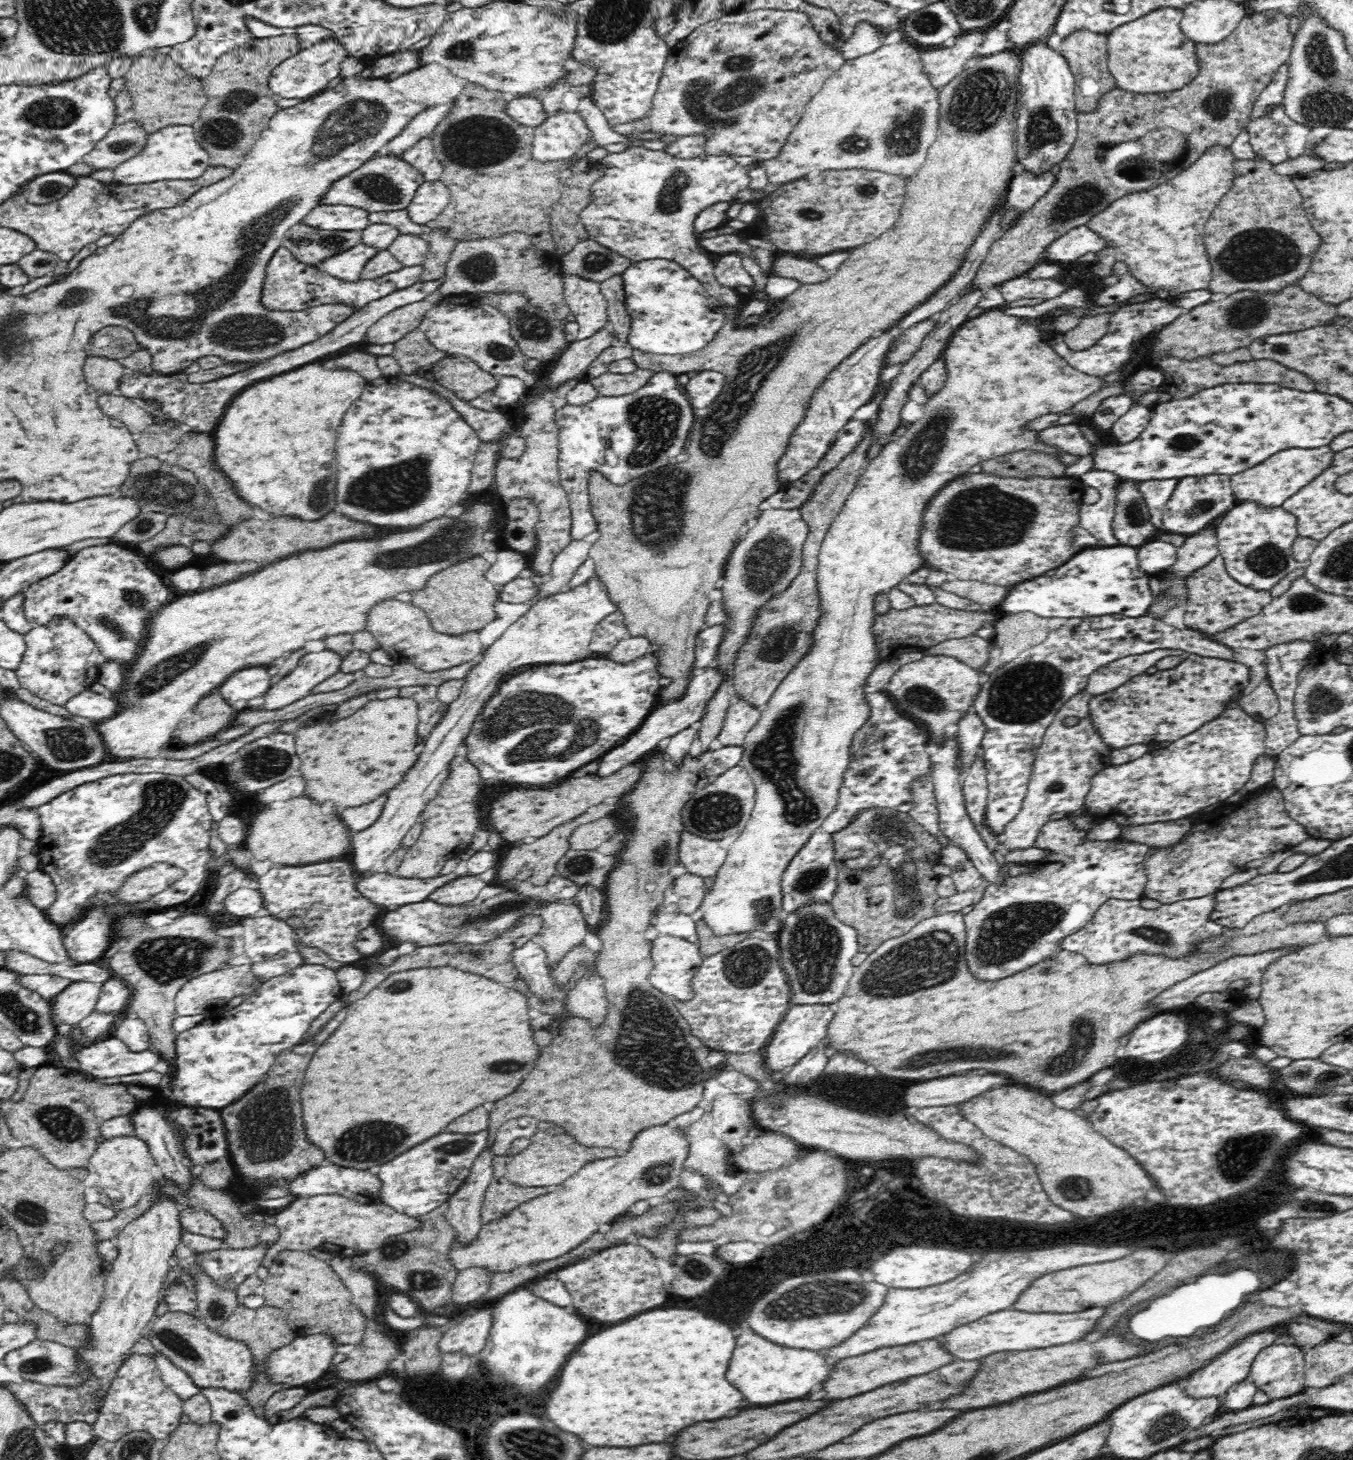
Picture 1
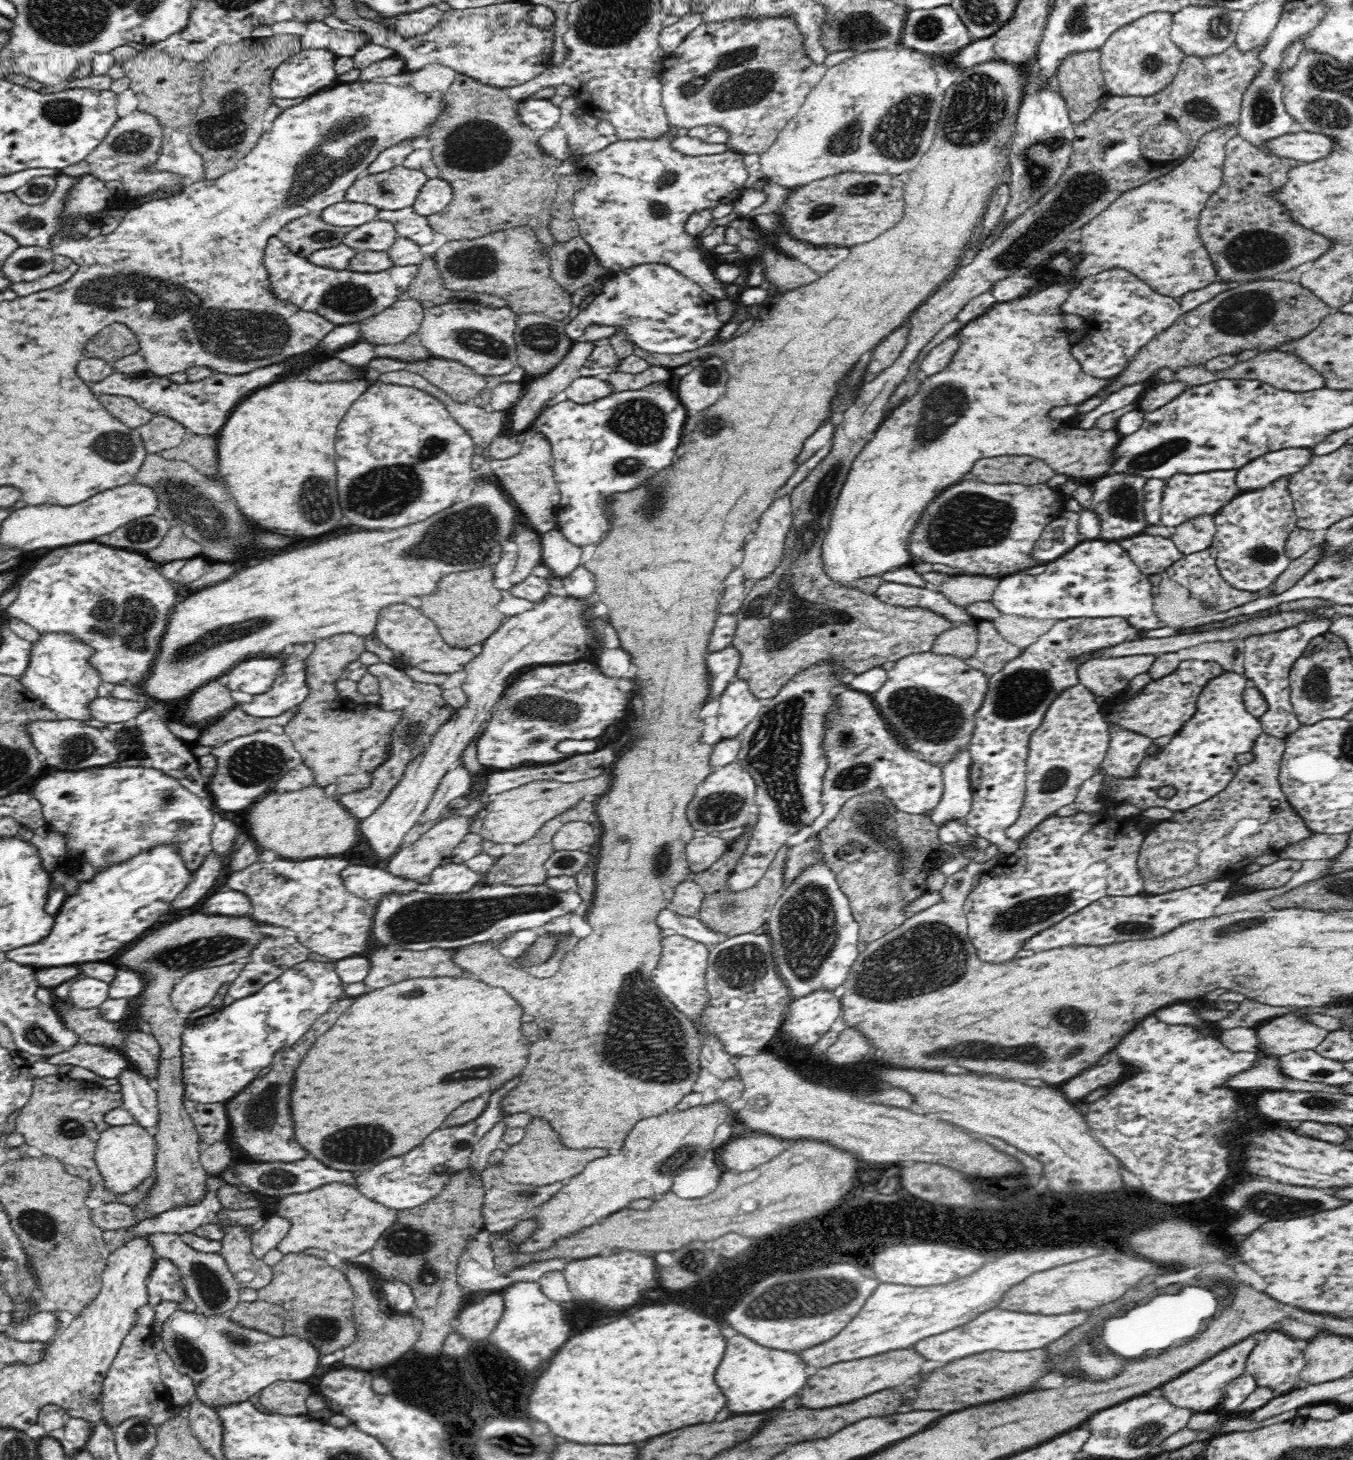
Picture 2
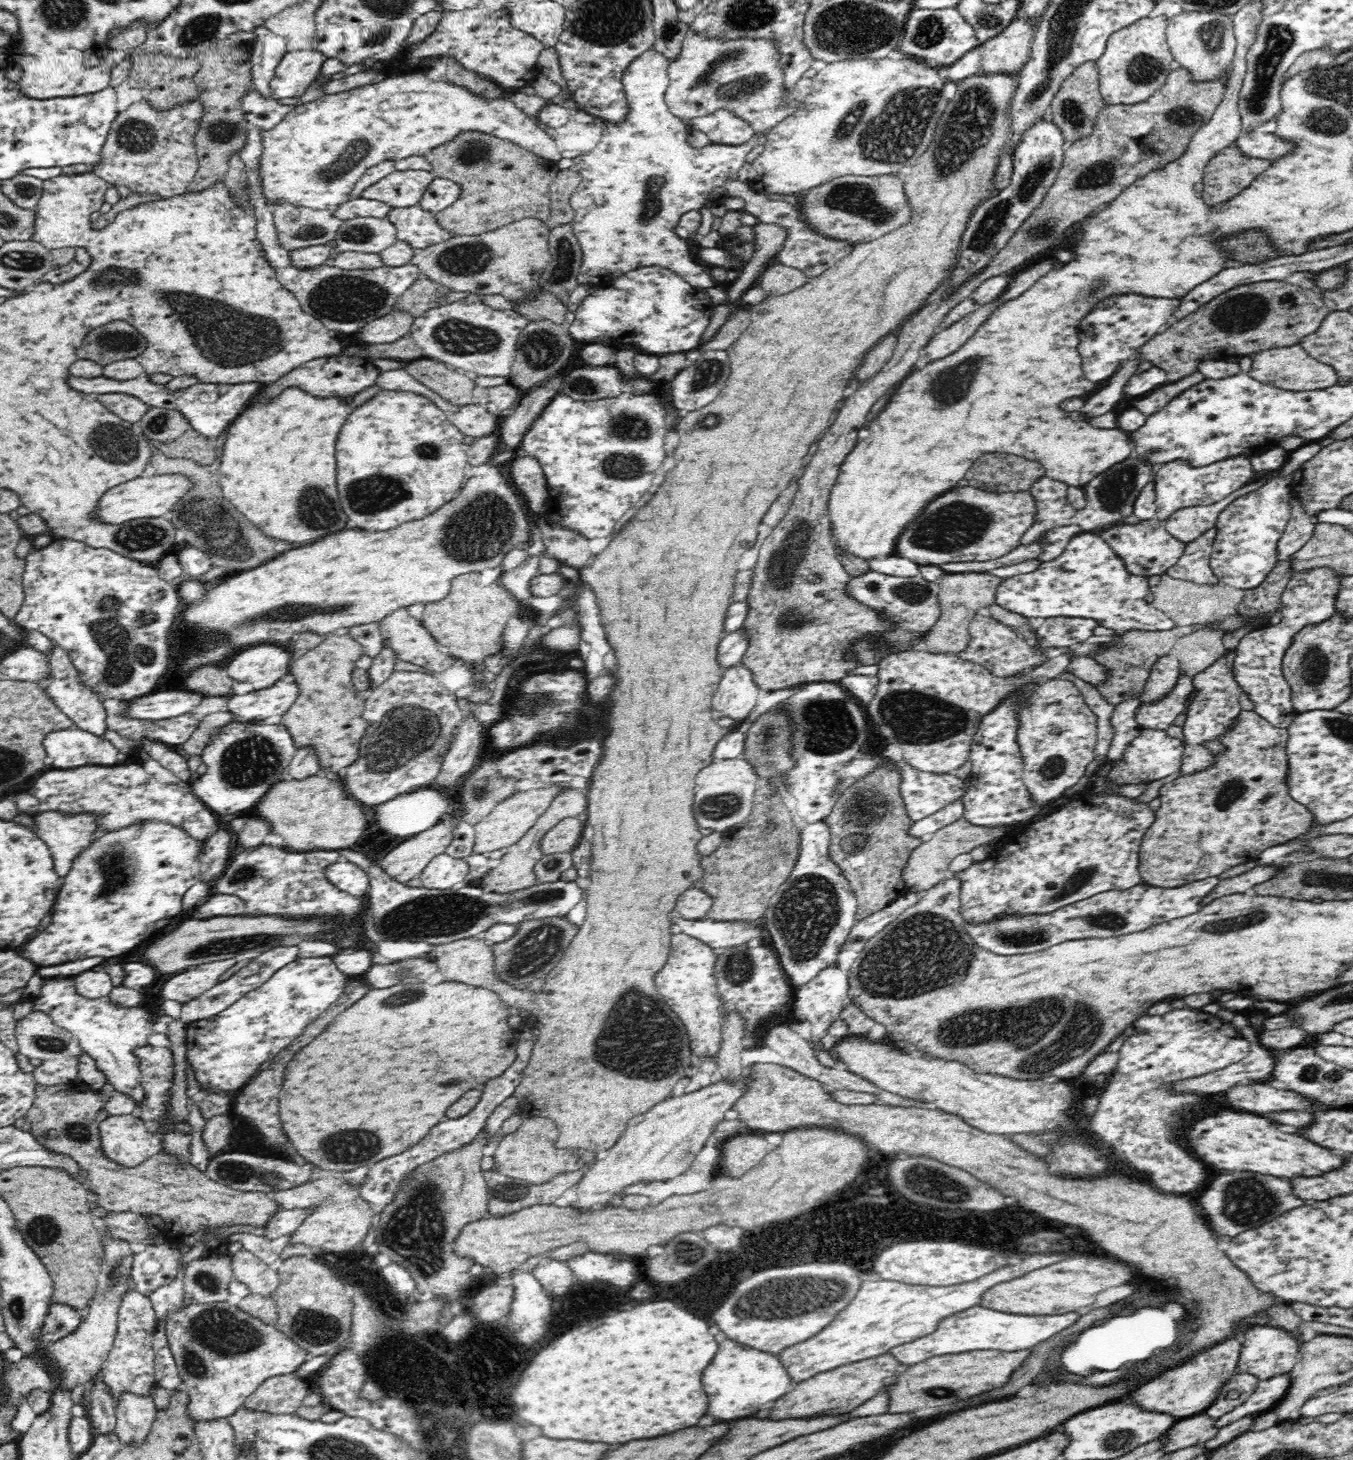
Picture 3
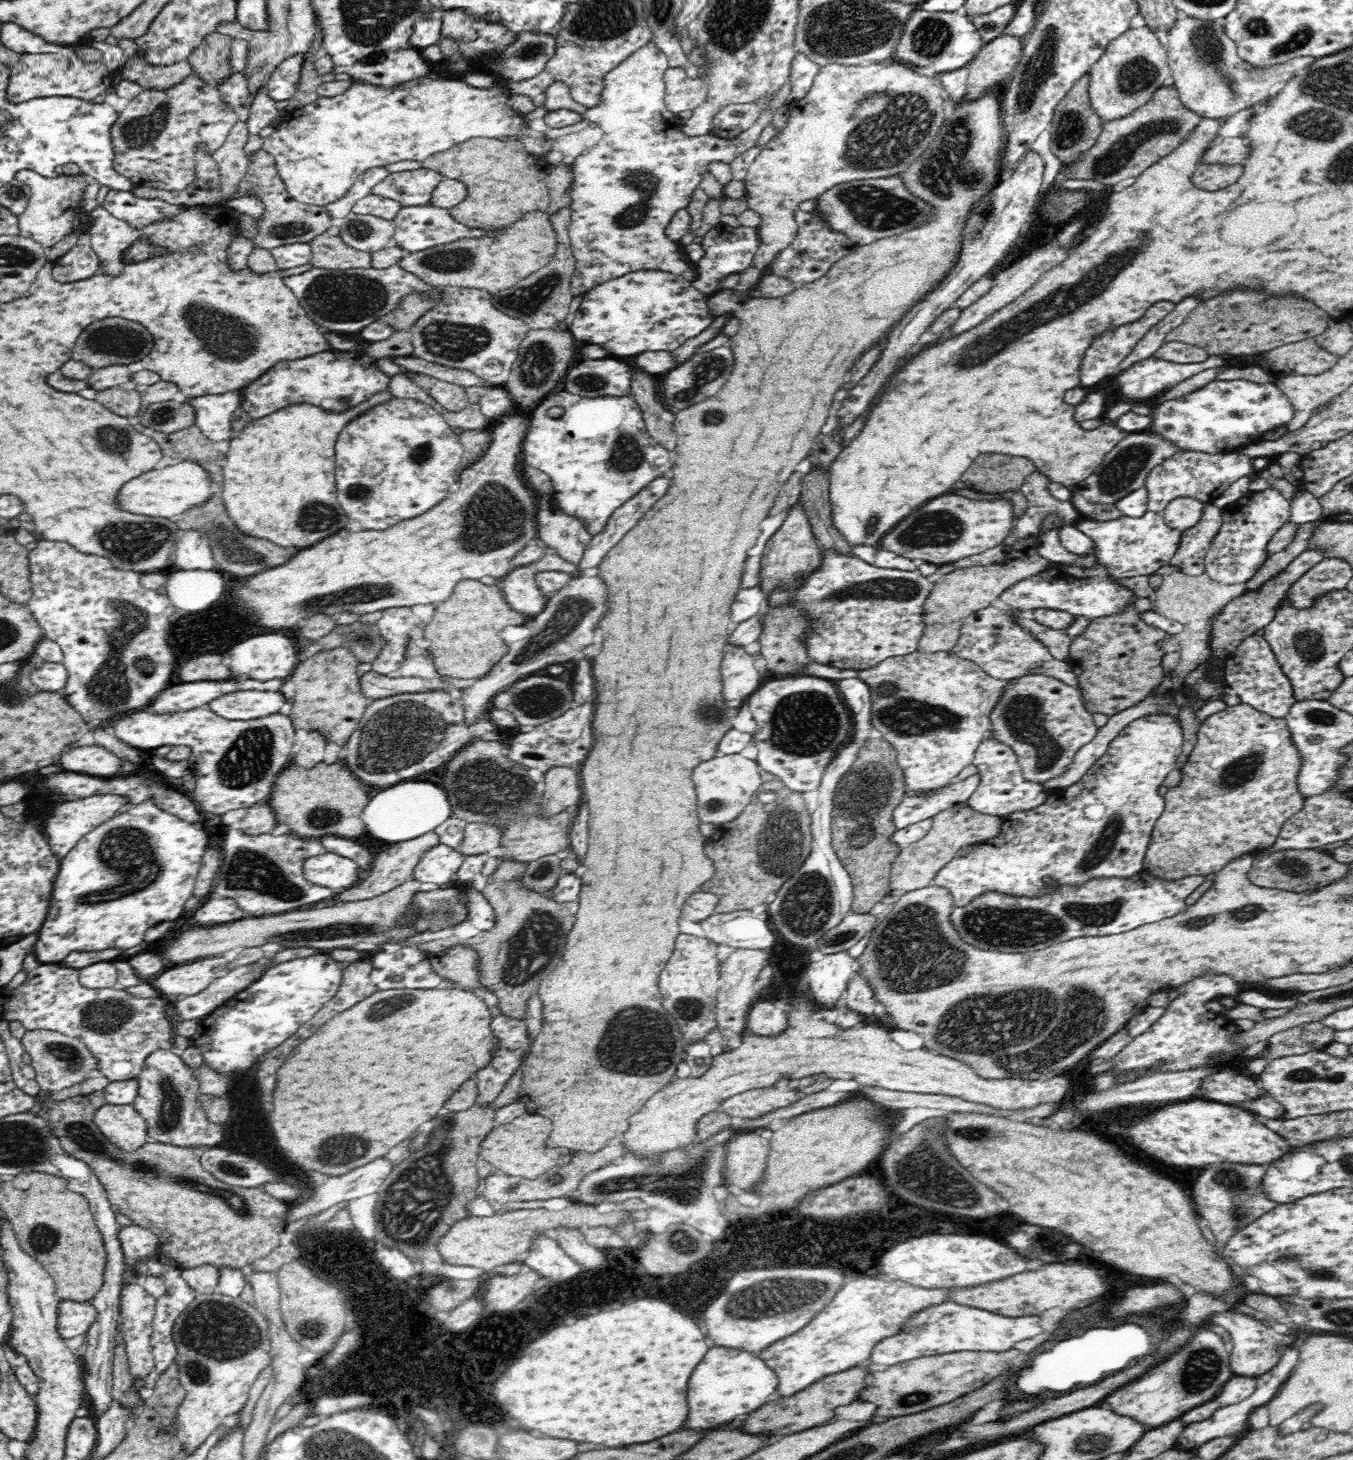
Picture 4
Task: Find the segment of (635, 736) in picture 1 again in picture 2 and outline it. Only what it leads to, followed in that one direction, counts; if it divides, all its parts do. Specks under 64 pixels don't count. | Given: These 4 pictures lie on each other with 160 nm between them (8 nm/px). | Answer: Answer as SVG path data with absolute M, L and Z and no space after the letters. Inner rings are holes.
M732 646L726 647L714 654L708 654L706 664L708 664L708 670L714 672L714 676L716 676L716 678L708 680L710 690L712 690L708 696L708 702L712 702L716 699L719 700L719 696L736 677L736 670L740 664L740 653Z

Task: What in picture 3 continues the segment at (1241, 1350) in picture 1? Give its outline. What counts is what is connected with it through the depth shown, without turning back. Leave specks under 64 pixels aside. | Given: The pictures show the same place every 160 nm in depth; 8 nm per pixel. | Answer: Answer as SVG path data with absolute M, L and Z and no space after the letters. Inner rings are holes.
M1235 1338L1225 1340L1223 1343L1215 1344L1206 1352L1188 1359L1186 1364L1162 1372L1152 1382L1140 1386L1136 1392L1130 1394L1132 1402L1140 1404L1146 1410L1163 1412L1174 1416L1174 1418L1191 1417L1204 1412L1212 1406L1212 1402L1218 1398L1221 1388L1227 1383L1228 1378L1234 1376L1234 1370L1238 1370L1238 1361L1243 1344Z

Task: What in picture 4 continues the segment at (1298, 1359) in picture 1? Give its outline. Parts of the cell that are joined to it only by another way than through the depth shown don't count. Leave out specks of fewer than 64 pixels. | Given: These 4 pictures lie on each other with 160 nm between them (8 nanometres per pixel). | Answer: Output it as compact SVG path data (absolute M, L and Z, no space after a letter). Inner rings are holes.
M1229 1308L1228 1312L1211 1316L1211 1324L1223 1326L1231 1334L1233 1346L1230 1355L1230 1368L1234 1374L1247 1377L1259 1377L1272 1370L1282 1358L1287 1349L1286 1346L1294 1343L1296 1336L1284 1336L1279 1334L1273 1327L1260 1323L1254 1317L1250 1317Z

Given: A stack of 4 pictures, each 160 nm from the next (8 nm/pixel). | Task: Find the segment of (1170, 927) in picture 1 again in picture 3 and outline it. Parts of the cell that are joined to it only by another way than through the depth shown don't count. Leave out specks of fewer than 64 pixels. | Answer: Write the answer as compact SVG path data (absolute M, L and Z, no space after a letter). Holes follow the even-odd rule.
M1214 876L1176 888L1153 887L1142 882L1128 890L1099 892L1048 914L1002 917L985 925L966 923L965 929L979 948L1003 956L1044 951L1068 940L1124 936L1198 912L1204 908L1201 900L1220 880Z

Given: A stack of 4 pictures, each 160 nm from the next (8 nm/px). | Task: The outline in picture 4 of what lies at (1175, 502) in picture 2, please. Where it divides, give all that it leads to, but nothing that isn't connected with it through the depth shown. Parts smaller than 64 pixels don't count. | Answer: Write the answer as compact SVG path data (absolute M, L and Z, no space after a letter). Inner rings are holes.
M1180 451L1166 458L1162 464L1152 468L1146 477L1148 490L1148 511L1162 513L1176 498L1194 498L1204 504L1213 503L1222 496L1234 482L1244 476L1254 475L1254 460L1241 452L1206 454L1196 451Z

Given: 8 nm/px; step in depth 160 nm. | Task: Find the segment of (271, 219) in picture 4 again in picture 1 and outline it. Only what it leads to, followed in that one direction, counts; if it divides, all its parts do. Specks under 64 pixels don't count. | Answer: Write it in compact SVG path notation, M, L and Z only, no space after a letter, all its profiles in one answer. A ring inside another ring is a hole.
M298 223L287 230L283 247L299 262L318 267L324 260L360 244L362 235L361 231L323 231Z

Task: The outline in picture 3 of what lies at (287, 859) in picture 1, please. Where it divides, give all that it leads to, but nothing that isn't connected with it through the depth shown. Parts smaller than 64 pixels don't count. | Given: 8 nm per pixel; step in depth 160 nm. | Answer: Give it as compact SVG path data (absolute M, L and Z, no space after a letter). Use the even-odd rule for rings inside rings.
M322 775L299 781L284 778L269 788L253 810L256 817L269 824L270 832L284 838L283 848L292 852L350 848L370 819L366 808L348 797L341 778L332 781Z

